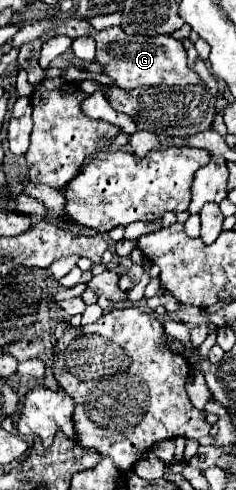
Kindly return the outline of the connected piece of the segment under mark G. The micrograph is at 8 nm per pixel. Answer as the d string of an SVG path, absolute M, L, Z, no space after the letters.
M112 26L94 34L96 40L96 62L100 62L106 70L104 74L110 76L118 88L134 90L140 86L188 86L188 84L202 84L200 76L186 66L186 48L182 42L170 36L126 36L120 26Z

